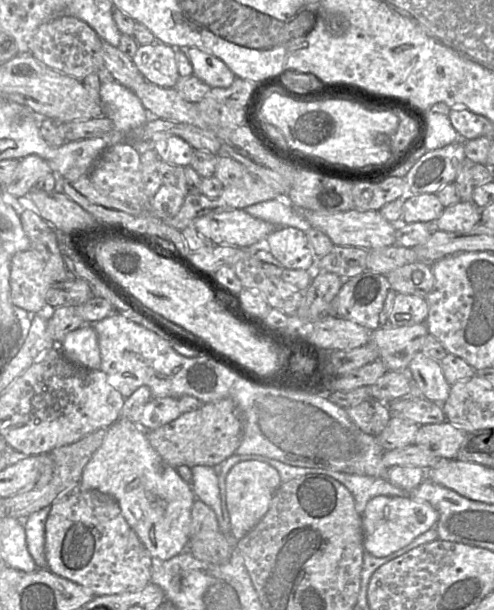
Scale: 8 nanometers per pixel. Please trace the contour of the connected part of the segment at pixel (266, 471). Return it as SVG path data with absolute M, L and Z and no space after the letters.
M241 461L229 470L226 477L225 506L229 514L231 533L237 540L253 529L267 513L271 499L281 483L278 471L264 462Z

